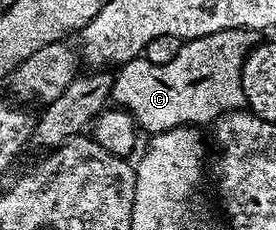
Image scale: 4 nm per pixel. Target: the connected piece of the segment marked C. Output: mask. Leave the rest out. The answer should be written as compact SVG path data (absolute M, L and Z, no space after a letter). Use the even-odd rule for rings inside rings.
M222 29L220 32L209 33L208 36L187 39L172 61L156 65L145 56L133 58L117 67L113 86L110 89L115 107L125 108L134 117L137 129L153 136L166 130L175 130L178 126L207 122L213 124L222 117L224 112L238 112L246 106L243 90L243 62L256 44L253 31L240 29Z

